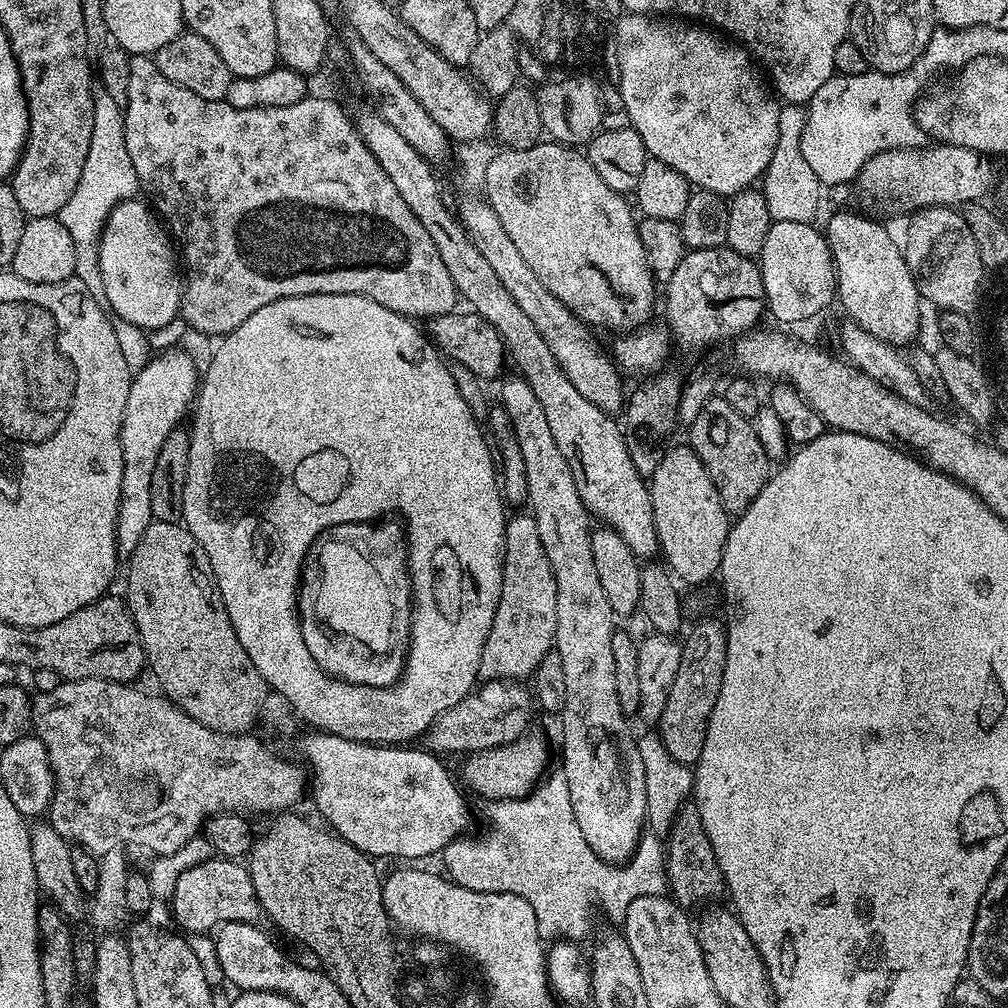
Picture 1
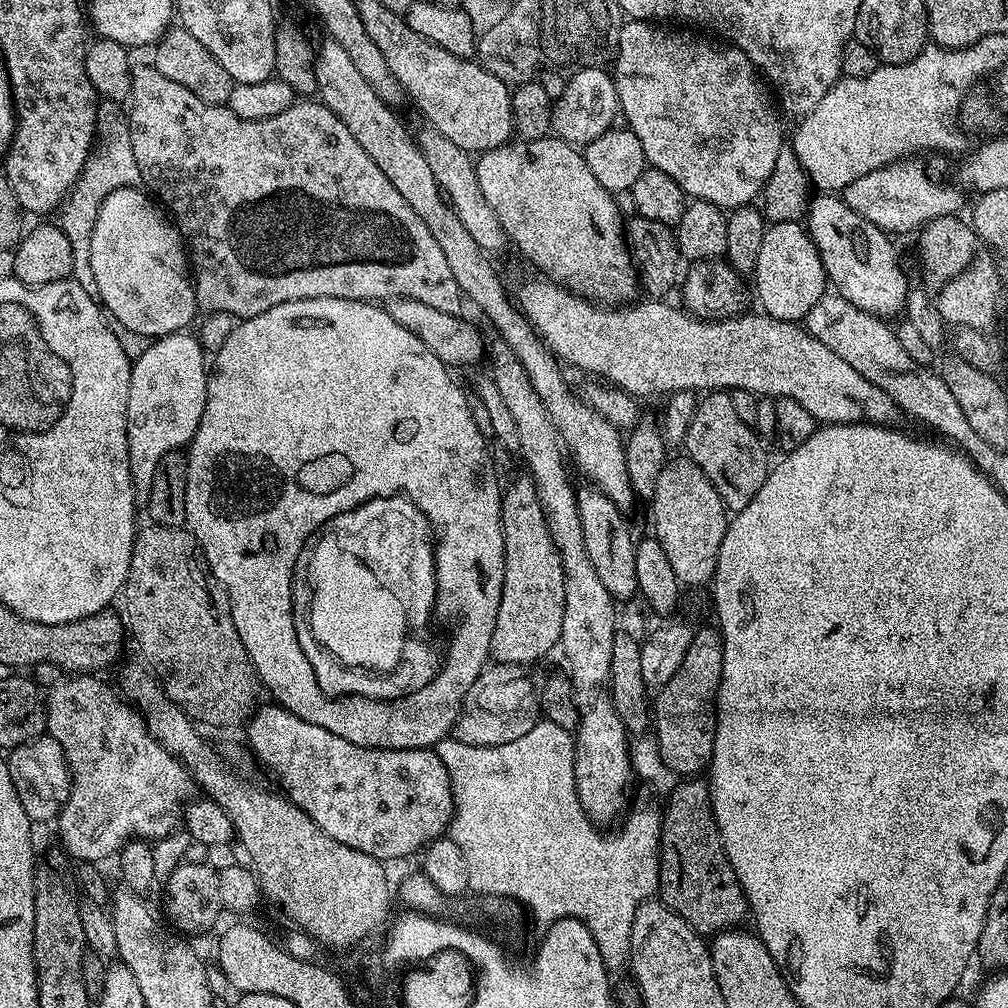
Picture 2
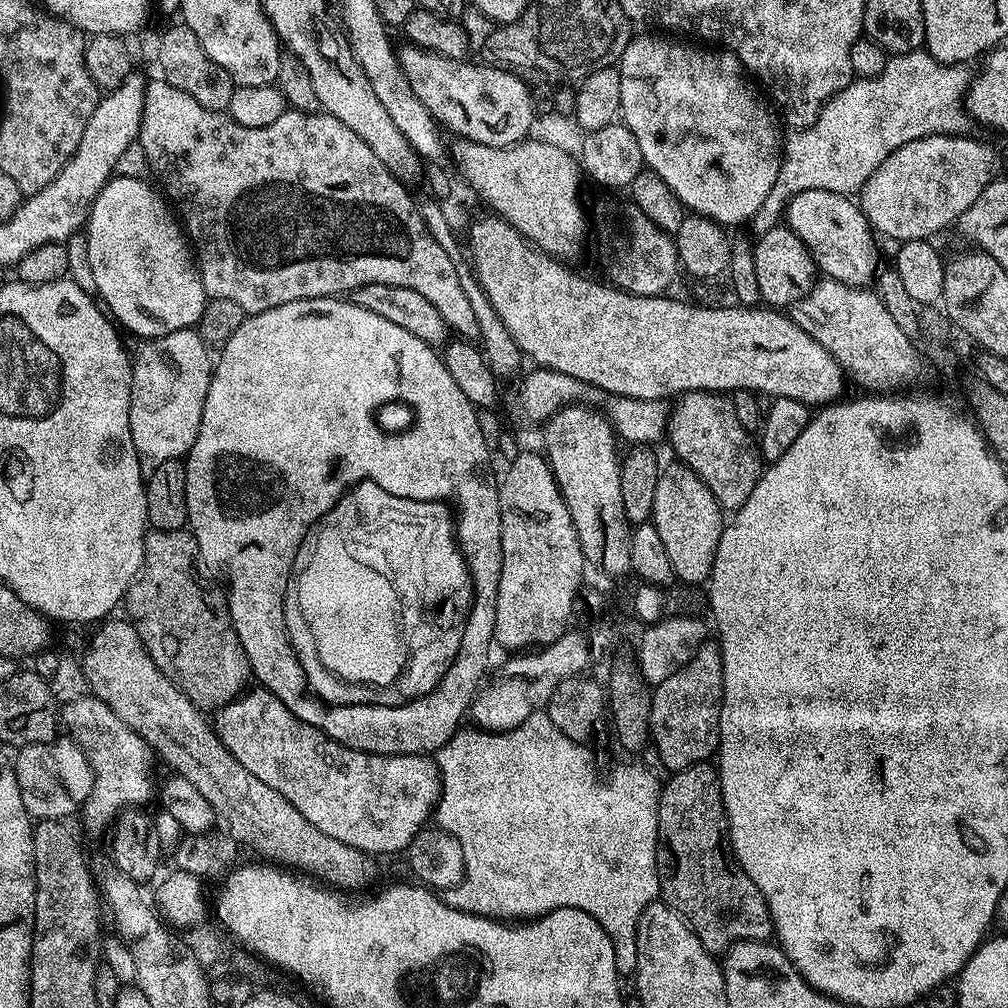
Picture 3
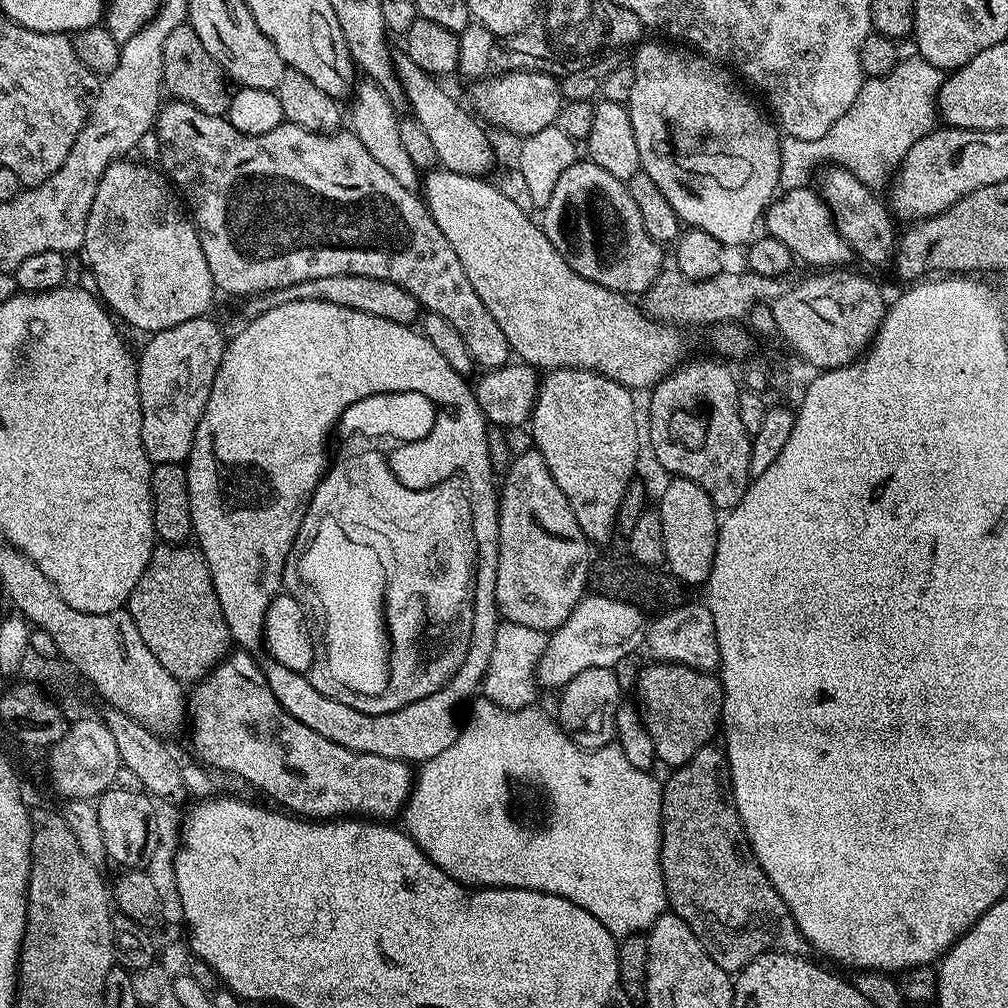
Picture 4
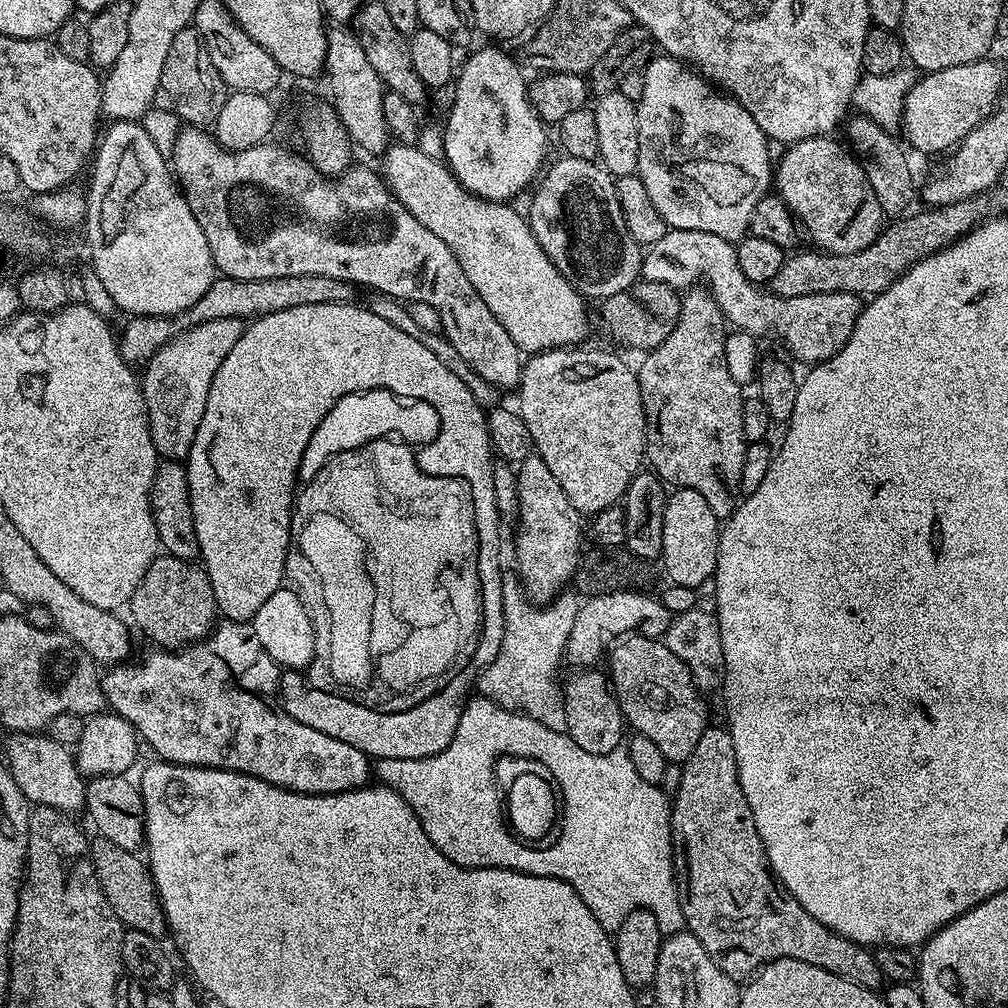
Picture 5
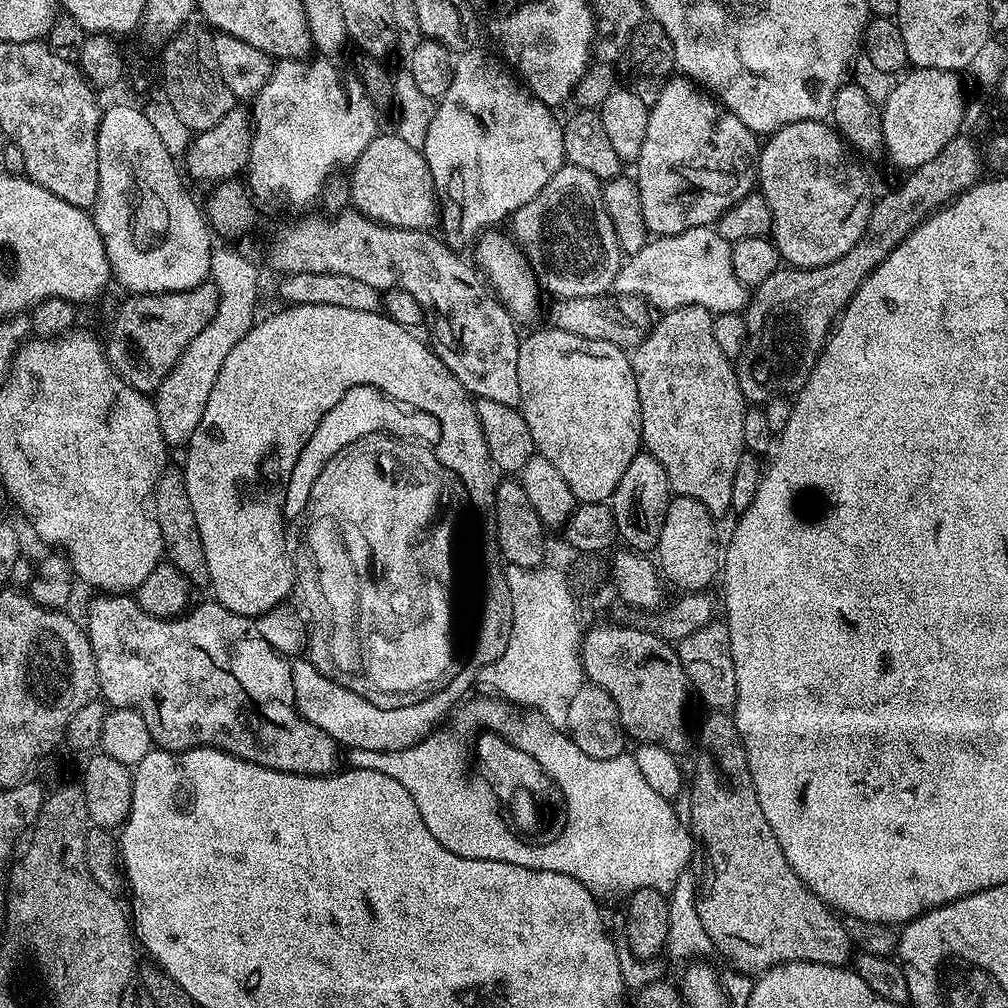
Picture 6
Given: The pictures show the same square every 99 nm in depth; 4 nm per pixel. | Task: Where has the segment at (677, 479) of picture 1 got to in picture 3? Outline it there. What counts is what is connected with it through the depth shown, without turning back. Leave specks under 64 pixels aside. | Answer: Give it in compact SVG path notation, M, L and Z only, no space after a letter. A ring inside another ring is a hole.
M672 462L669 468L668 465L661 467L650 523L658 530L666 546L666 555L670 557L670 566L674 566L676 580L703 585L711 577L714 554L722 538L726 516L714 494L710 494L706 482L702 482L702 478L698 478L687 464Z

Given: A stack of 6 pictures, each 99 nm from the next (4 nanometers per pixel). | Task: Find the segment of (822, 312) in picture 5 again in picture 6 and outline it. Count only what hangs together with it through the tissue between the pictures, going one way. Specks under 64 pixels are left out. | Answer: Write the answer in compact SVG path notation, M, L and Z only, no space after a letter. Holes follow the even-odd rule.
M712 226L649 239L638 254L627 257L621 263L615 291L621 296L638 296L656 310L671 310L693 304L713 314L743 313L750 292L742 282L738 282L738 278L734 278L734 266L730 266L732 246L733 241L722 238L722 234L718 234Z

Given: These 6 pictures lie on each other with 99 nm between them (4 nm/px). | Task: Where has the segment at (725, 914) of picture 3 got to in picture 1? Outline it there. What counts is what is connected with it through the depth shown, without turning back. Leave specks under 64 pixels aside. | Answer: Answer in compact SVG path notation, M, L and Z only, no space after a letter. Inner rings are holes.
M688 802L681 807L671 831L667 834L664 870L668 874L671 899L685 910L692 910L695 904L700 904L703 900L712 900L719 892L721 895L725 891L724 876L720 873L720 867L714 858L710 838L706 838L706 830L702 826L695 803Z

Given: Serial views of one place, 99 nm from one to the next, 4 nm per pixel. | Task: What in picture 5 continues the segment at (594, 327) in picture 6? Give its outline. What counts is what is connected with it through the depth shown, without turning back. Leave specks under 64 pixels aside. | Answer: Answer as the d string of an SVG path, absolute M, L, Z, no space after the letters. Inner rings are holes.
M641 278L626 290L618 290L618 294L605 296L599 301L600 324L618 343L628 348L651 350L666 342L666 334L674 330L674 322L680 313L680 302L677 289L662 282Z

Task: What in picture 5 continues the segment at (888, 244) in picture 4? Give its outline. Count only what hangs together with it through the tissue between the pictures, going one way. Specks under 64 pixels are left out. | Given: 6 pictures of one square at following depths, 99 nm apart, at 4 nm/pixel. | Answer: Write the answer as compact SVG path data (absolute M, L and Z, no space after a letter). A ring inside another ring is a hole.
M811 136L787 145L774 168L774 188L819 251L831 252L838 246L841 252L857 252L880 237L886 217L860 161L832 139L836 138Z

